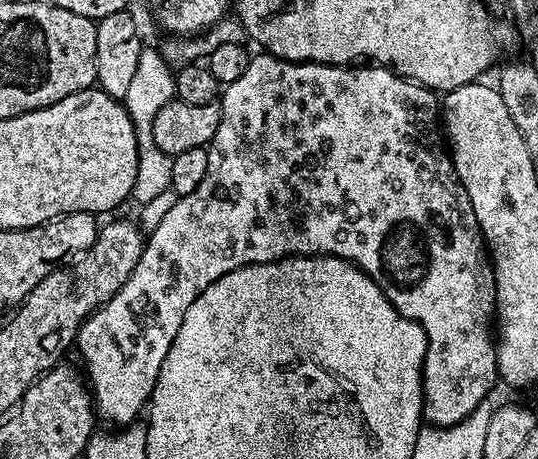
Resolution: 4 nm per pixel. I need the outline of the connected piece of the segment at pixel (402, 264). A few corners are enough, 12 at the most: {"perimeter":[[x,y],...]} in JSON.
{"perimeter":[[251,55],[208,171],[82,323],[129,426],[199,294],[352,261],[426,335],[422,415],[498,375],[440,100]]}

